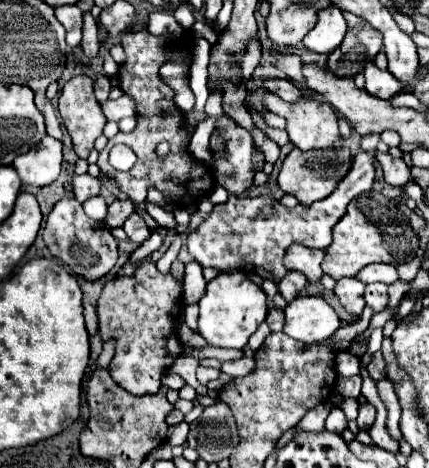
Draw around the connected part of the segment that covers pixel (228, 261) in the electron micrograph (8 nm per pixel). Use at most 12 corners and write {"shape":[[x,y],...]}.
{"shape":[[359,151],[323,201],[229,197],[187,237],[201,267],[279,283],[291,243],[325,249],[375,183]]}

